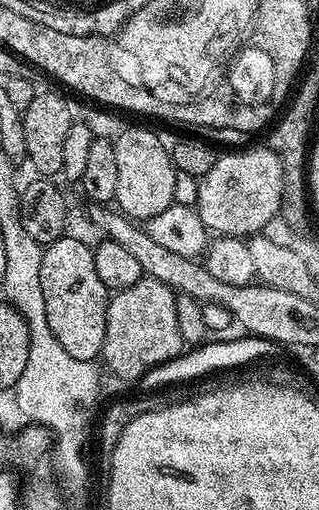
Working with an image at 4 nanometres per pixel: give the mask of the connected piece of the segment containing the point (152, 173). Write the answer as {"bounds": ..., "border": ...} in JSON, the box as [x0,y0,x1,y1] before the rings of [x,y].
{"bounds":[113,127,178,221],"border":[[[126,127],[119,133],[118,139],[113,140],[116,153],[116,193],[113,202],[117,210],[121,211],[127,219],[145,221],[156,217],[156,213],[164,213],[173,205],[176,193],[176,177],[178,172],[174,170],[174,163],[170,159],[167,144],[162,144],[162,139],[154,131],[146,127]]]}

